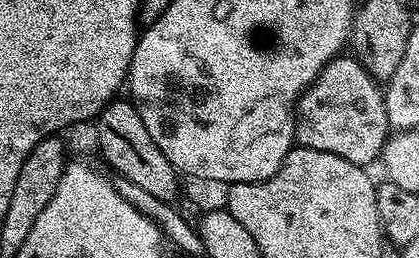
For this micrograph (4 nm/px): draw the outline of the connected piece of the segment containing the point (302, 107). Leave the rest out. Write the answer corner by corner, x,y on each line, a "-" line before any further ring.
338,56
324,66
324,68
319,72
319,76
312,84
307,87
307,89
301,94
300,98
297,100
297,123
295,124
295,142
298,146
306,146
307,148
315,148
319,152
331,152
335,156
343,156
343,160
351,160
351,164
356,166
363,166
366,168
372,167
372,162
375,163
381,157
381,149
385,146
385,140
389,137
391,133
391,127
389,121
387,120
387,112
385,111
385,96
382,87
379,85
378,79
372,78
364,68
361,63
357,61
356,57
348,56

